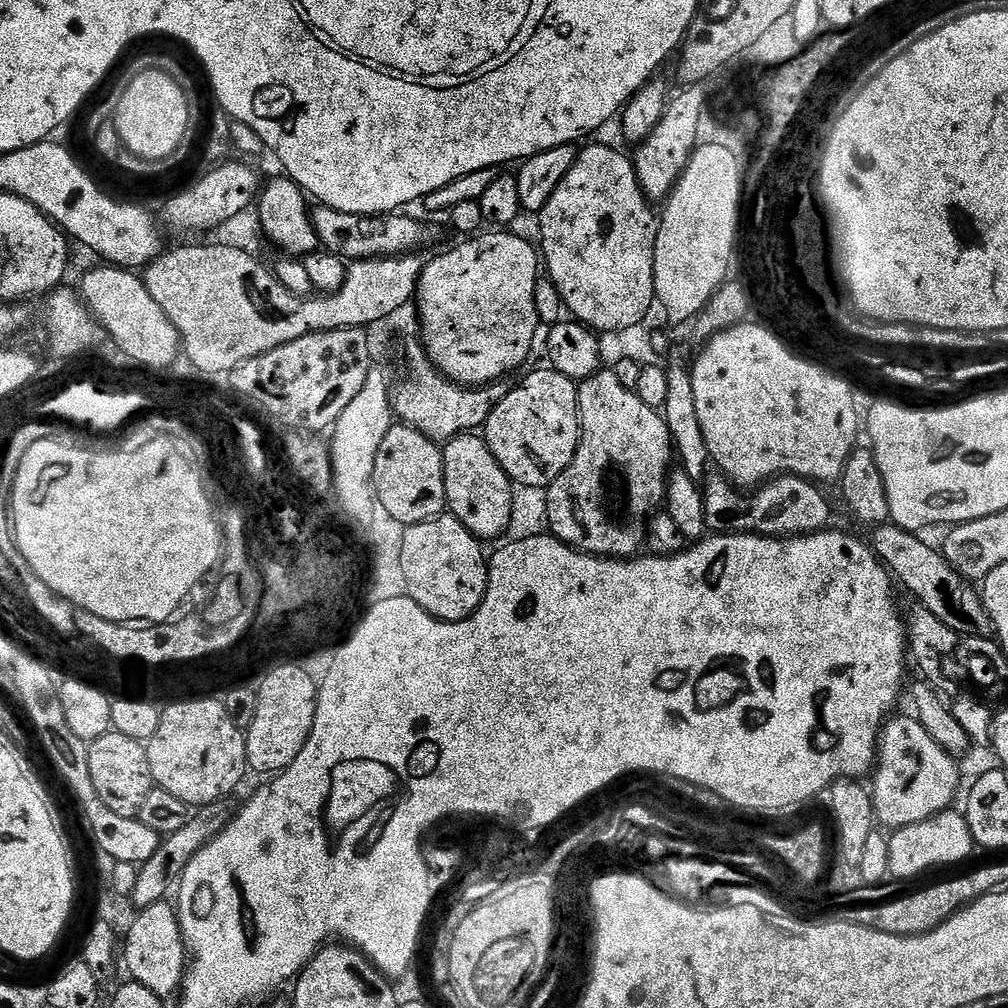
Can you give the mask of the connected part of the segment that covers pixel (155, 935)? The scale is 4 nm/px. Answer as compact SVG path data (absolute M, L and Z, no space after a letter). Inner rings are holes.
M167 899L154 902L154 906L146 906L135 913L132 925L128 928L128 937L122 940L122 964L128 967L128 972L135 983L146 986L146 990L154 990L163 998L175 997L181 991L186 971L186 949L184 947L184 935L180 933L180 921L178 913Z

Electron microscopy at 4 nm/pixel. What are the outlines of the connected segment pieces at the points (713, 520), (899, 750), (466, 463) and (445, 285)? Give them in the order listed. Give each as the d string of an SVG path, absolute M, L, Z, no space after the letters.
M720 474L707 477L702 491L705 506L705 522L716 534L743 534L769 538L812 536L829 527L832 508L819 492L817 485L801 476L778 476L760 485L751 494L745 494L731 480Z
M911 715L899 716L889 719L880 733L878 759L870 783L875 819L879 823L881 820L888 830L914 826L940 812L949 811L953 807L952 799L960 788L957 757L938 746L938 742L926 734L919 720Z
M464 432L443 445L446 470L447 511L466 526L477 540L489 542L503 537L511 524L513 483L498 466L498 458L490 454L483 435Z
M488 230L460 243L464 244L434 257L432 261L429 259L424 265L415 294L419 327L424 332L426 354L441 376L465 386L487 386L508 378L504 376L522 367L532 352L536 328L541 327L534 306L534 290L538 279L536 271L541 271L542 260L537 245L515 236L512 230Z

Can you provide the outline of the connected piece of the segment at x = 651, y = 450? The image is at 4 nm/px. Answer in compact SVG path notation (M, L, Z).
M601 370L595 372L590 378L579 381L576 389L578 394L578 406L580 407L580 445L574 454L572 464L551 484L546 490L547 493L547 517L546 524L549 524L551 535L563 544L569 544L578 552L589 552L592 556L607 556L609 558L632 558L644 548L646 544L646 521L665 503L668 480L674 468L674 443L672 434L668 429L663 415L657 409L646 406L638 393L618 382L618 374L614 370Z

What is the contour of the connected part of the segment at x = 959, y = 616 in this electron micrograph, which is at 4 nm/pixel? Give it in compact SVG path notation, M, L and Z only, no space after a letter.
M891 522L879 525L871 532L873 534L870 542L880 562L888 568L889 573L895 579L899 580L900 578L905 588L916 596L914 598L917 600L917 603L926 606L936 618L939 618L942 622L945 622L946 626L950 626L951 629L955 630L957 635L978 636L987 639L993 635L992 619L989 617L989 612L985 609L983 597L977 591L975 593L971 589L973 587L956 568L950 566L948 560L945 559L939 549L934 550L930 545L920 540L922 538L915 533L908 532Z

